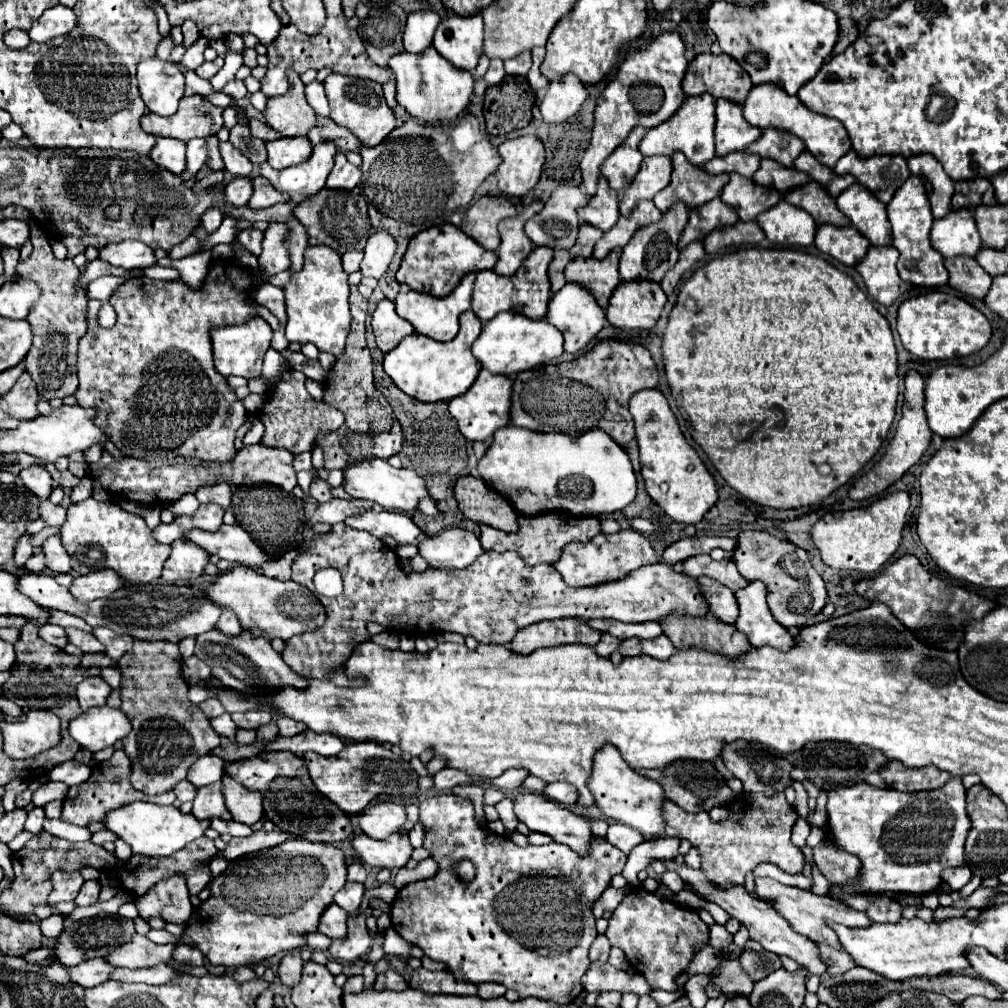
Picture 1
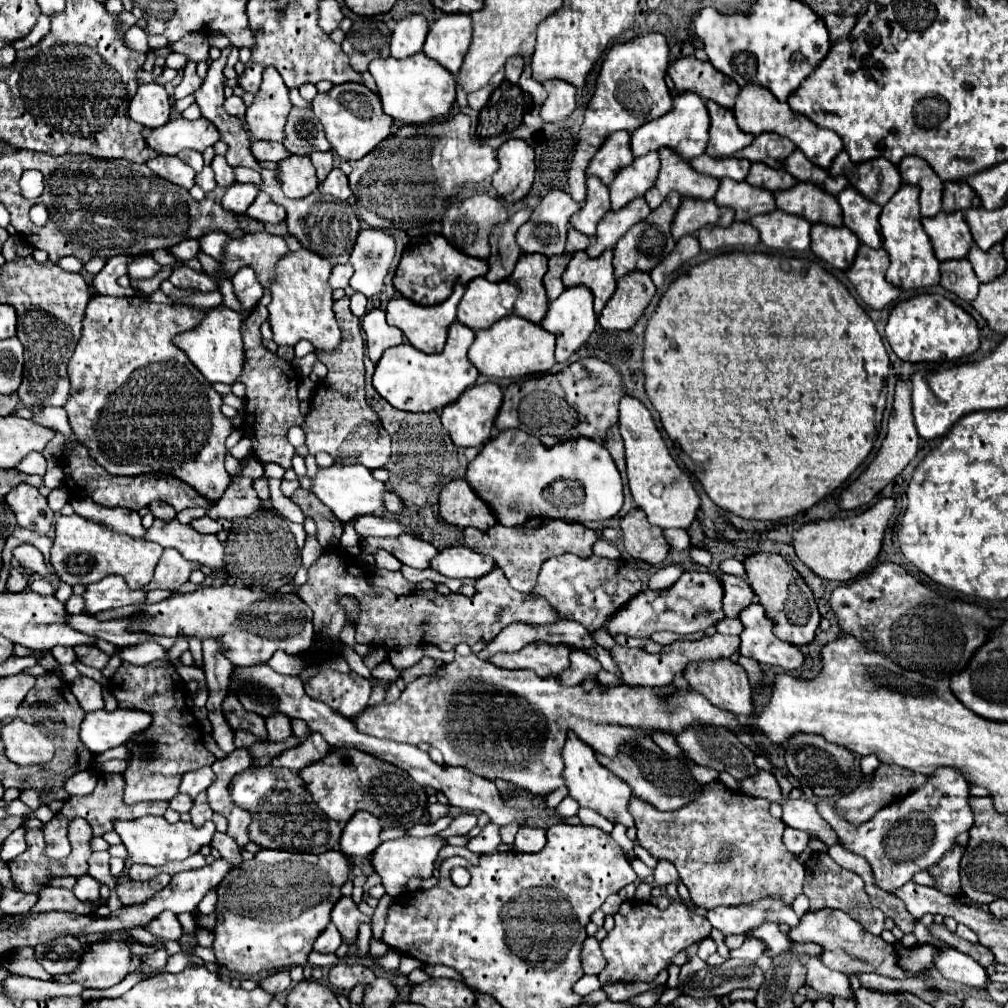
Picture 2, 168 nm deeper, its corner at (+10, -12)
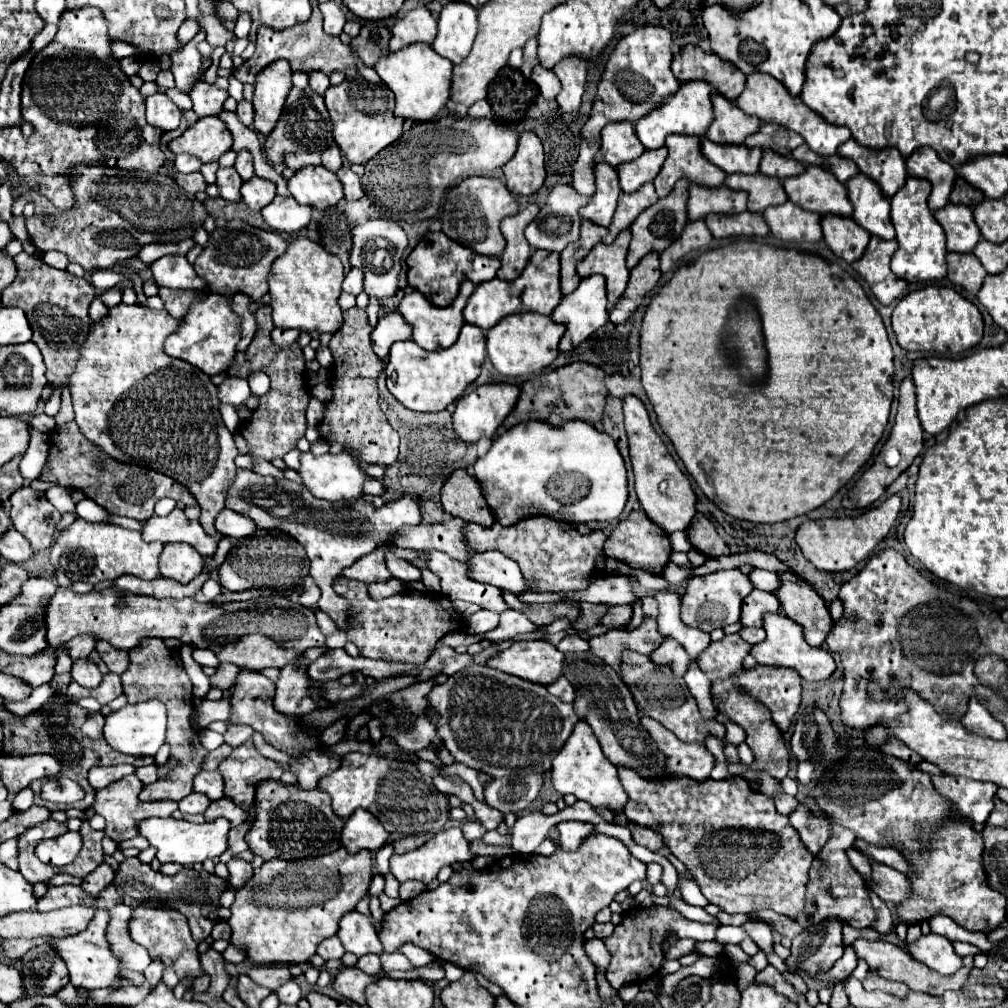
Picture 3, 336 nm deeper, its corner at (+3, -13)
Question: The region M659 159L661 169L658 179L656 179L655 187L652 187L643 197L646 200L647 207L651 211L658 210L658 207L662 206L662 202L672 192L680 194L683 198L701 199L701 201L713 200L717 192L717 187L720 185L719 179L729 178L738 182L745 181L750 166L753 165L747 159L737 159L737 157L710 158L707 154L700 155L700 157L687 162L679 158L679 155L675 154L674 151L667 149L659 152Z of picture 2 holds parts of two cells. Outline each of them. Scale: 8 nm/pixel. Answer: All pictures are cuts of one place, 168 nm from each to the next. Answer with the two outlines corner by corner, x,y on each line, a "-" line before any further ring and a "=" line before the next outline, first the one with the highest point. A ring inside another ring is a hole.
661,150
659,159
661,169
655,187
643,197
651,211
658,210
672,192
680,194
683,198
713,200
720,185
719,179
697,173
689,162
679,158
674,151
=
707,154
691,159
689,164
699,174
709,175
709,177
716,179
734,179
738,182
745,181
750,166
753,165
747,159
737,159
737,157
710,158

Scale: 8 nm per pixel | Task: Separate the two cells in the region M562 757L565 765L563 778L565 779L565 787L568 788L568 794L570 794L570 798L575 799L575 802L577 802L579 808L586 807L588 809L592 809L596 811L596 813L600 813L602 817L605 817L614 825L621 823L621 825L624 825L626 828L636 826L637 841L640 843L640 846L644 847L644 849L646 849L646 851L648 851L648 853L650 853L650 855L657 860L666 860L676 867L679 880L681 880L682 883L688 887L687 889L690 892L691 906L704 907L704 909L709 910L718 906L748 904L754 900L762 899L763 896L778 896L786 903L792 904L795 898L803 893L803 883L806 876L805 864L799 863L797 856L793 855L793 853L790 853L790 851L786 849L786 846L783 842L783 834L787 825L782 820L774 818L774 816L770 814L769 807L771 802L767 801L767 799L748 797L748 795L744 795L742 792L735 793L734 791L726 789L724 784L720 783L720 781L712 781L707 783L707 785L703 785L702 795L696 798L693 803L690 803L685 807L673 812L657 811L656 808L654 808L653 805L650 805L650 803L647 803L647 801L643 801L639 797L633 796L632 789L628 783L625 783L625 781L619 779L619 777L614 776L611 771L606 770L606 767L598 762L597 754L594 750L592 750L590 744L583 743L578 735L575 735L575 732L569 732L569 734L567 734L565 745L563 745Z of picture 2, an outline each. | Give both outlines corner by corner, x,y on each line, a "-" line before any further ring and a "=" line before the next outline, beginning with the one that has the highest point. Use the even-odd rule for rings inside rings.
569,732
563,745
562,757
565,765
563,772
565,787
568,788
570,798
575,799
579,808
592,809
614,825
621,823
626,828
635,826
635,819
629,811
630,799
633,796
630,785
614,776
598,762
597,754
590,744
583,743
575,732
=
720,781
703,785
703,793
693,803
673,812
657,811
653,805
639,797
632,796
629,811
635,819
637,841
652,857
672,863
690,892
690,905
712,909
718,906
748,904
763,896
778,896
792,904
803,893
805,864
799,863
796,855
790,853
783,842
787,825
770,814
770,801
764,798
748,797
724,787

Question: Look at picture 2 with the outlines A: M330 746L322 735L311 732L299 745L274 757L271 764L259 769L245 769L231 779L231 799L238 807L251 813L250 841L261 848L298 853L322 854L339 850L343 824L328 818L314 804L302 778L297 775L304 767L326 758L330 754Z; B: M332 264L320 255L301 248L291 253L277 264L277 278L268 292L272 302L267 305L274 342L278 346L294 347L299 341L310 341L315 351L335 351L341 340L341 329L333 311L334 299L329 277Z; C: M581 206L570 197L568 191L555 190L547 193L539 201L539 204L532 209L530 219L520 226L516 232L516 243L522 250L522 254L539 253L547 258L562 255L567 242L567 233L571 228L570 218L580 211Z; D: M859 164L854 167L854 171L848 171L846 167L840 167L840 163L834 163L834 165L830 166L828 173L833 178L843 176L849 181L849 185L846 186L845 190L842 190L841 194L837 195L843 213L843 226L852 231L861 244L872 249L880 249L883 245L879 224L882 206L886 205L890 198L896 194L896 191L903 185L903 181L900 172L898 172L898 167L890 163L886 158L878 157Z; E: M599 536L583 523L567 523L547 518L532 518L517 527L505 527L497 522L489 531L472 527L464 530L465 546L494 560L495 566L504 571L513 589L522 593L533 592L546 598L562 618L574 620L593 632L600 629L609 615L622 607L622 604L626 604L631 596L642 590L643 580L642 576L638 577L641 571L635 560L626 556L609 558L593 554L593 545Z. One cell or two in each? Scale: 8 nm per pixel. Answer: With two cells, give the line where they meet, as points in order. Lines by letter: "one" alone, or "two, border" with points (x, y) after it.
A: two, border (271, 764), (274, 766), (286, 766), (296, 772)
B: one
C: one
D: two, border (849, 183), (860, 194), (881, 206)
E: two, border (593, 554), (582, 557), (571, 552), (563, 552), (548, 557), (540, 566), (533, 591)

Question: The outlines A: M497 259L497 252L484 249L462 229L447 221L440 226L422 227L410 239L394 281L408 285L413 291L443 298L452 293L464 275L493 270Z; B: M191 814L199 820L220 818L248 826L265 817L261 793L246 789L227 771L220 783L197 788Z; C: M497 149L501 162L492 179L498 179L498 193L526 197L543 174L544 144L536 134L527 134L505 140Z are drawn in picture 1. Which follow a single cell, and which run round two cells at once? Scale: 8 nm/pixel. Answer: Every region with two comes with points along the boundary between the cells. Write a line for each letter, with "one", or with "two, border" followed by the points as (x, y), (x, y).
A: one
B: two, border (220, 783), (225, 807), (230, 813), (231, 819)
C: one

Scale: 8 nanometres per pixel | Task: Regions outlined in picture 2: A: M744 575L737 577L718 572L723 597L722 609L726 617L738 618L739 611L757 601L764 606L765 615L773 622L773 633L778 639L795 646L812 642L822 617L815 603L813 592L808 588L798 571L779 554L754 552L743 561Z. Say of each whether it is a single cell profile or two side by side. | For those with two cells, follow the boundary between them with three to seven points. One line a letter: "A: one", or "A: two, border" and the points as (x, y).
A: two, border (744, 575), (745, 581), (756, 600)

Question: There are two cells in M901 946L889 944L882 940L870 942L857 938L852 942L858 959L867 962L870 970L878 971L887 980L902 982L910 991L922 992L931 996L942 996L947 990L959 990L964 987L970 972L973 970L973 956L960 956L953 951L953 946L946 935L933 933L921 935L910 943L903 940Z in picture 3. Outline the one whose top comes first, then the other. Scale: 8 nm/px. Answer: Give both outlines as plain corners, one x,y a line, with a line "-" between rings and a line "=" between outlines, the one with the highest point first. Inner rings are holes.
933,933
921,935
918,940
910,943
903,940
902,947
916,960
934,972
950,976
961,968
962,956
953,951
953,946
946,935
=
857,938
852,942
851,946
854,948
857,958
866,961
870,970
878,971
879,975
887,978
887,980
902,982
902,984
909,987
910,991
922,992
931,996
942,996
947,990
961,989
974,968
973,956
963,956
961,968
957,969
955,974
945,976
934,972
929,967
925,967
924,964
916,963
916,960
911,958
903,947
889,944
883,939
870,942
864,938

